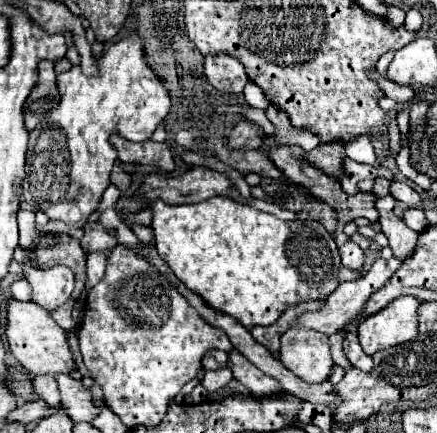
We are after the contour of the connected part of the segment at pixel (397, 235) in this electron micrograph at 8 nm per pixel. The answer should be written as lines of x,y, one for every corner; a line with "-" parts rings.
391,195
379,197
379,199
375,201
375,205
377,205
377,211
379,211
379,215
381,215
381,219
379,219
381,229
383,229
383,233
385,233
387,239
389,239
389,247
393,249
393,257
397,257
397,259
407,259
407,257
411,257
413,251
415,251
419,233
415,233
413,229
409,229
403,219
397,219
397,217
393,215
395,199
393,199

